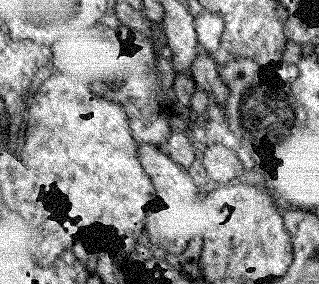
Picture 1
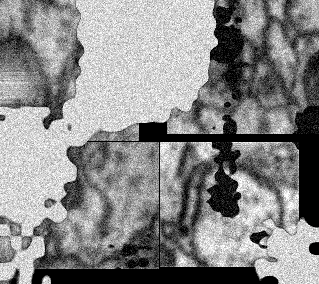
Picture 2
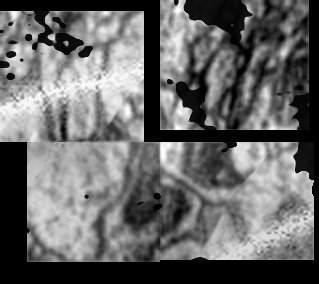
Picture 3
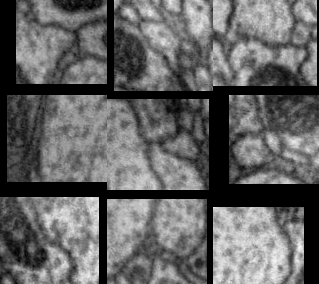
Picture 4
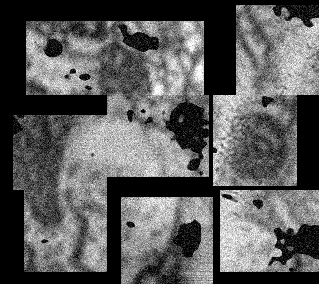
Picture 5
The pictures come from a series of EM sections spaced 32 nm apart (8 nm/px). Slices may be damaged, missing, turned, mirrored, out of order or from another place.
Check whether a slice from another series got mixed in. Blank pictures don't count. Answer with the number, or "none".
none

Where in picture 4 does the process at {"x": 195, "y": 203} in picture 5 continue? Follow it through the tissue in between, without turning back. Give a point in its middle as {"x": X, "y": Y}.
{"x": 178, "y": 223}

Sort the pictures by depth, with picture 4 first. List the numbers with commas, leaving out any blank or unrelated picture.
4, 1, 2, 3, 5

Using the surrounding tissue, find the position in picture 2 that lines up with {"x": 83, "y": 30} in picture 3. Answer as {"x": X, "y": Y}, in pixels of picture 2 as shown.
{"x": 219, "y": 90}

